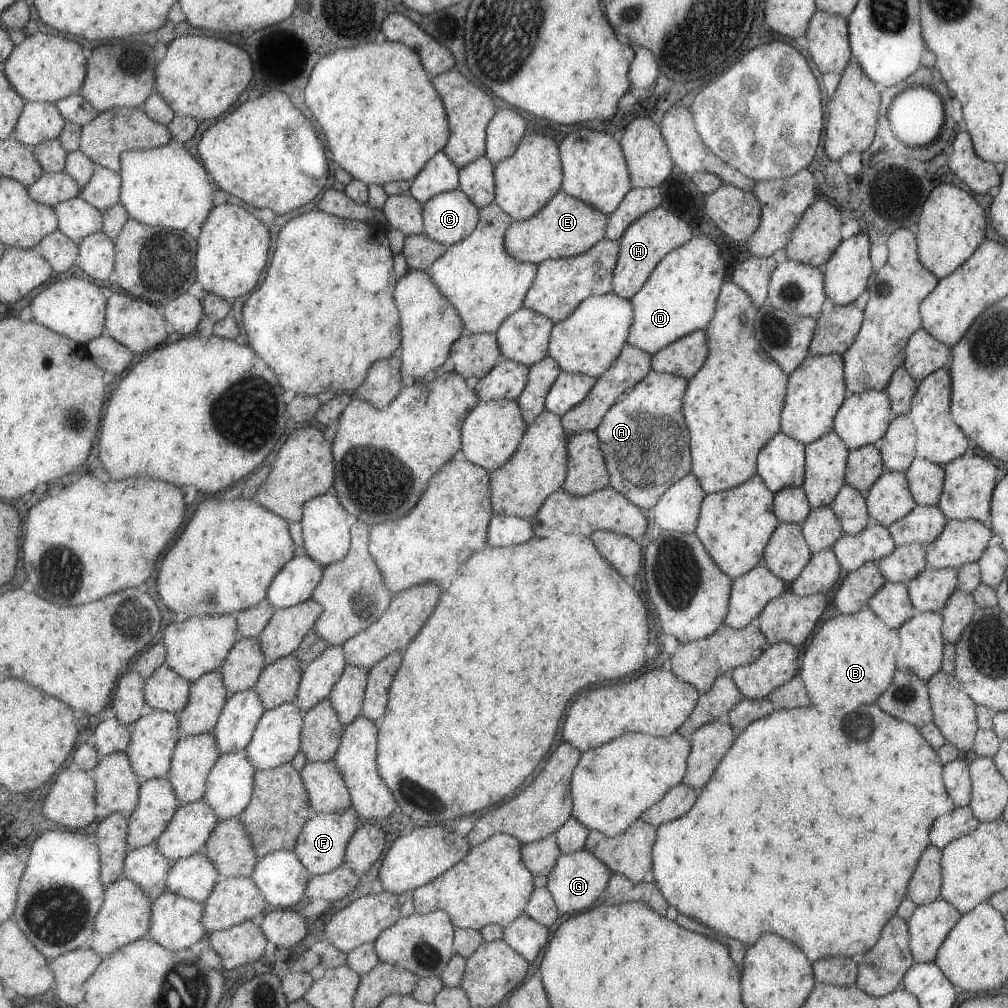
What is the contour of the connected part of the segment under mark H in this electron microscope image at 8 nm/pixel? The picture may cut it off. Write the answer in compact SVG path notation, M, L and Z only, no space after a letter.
M661 205L642 214L628 225L618 240L618 255L612 270L612 292L621 298L630 299L645 284L659 260L693 236L691 227L682 218Z

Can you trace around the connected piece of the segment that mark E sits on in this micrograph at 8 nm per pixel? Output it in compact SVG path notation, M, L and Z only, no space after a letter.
M559 190L537 214L530 216L527 220L513 219L506 231L504 244L511 256L520 261L537 265L547 259L567 258L585 252L598 240L605 238L607 225L608 215L604 215L590 204L568 195L563 190Z

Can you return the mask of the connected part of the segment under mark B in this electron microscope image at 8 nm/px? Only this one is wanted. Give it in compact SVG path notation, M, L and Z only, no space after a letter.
M866 604L855 614L839 613L824 621L821 628L813 634L807 648L803 649L803 654L799 656L801 668L798 668L797 674L806 688L809 706L815 706L817 712L827 712L827 716L841 716L843 712L853 712L853 708L859 708L859 704L875 704L879 694L891 684L893 673L896 671L898 648L897 629L889 628Z

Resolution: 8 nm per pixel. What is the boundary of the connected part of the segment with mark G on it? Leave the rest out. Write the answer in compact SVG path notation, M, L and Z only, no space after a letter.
M584 848L571 854L560 853L553 870L546 876L546 889L552 894L560 914L581 913L583 910L591 908L595 904L595 900L602 900L604 887L608 883L611 873L607 866Z

